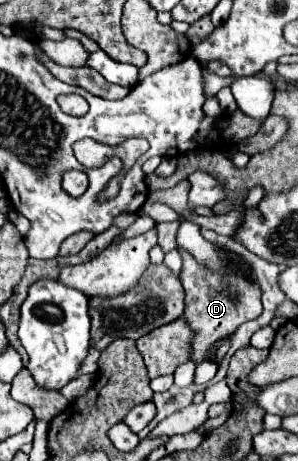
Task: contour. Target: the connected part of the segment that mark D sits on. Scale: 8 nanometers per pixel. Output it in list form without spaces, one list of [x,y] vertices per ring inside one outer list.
[[[177,248],[183,256],[183,268],[181,268],[181,284],[185,288],[185,322],[195,332],[195,338],[191,340],[191,360],[203,362],[211,360],[217,362],[217,352],[213,346],[233,334],[243,322],[255,320],[261,314],[261,288],[255,278],[241,278],[241,274],[217,274],[215,270],[209,270],[193,256],[181,248]]]

